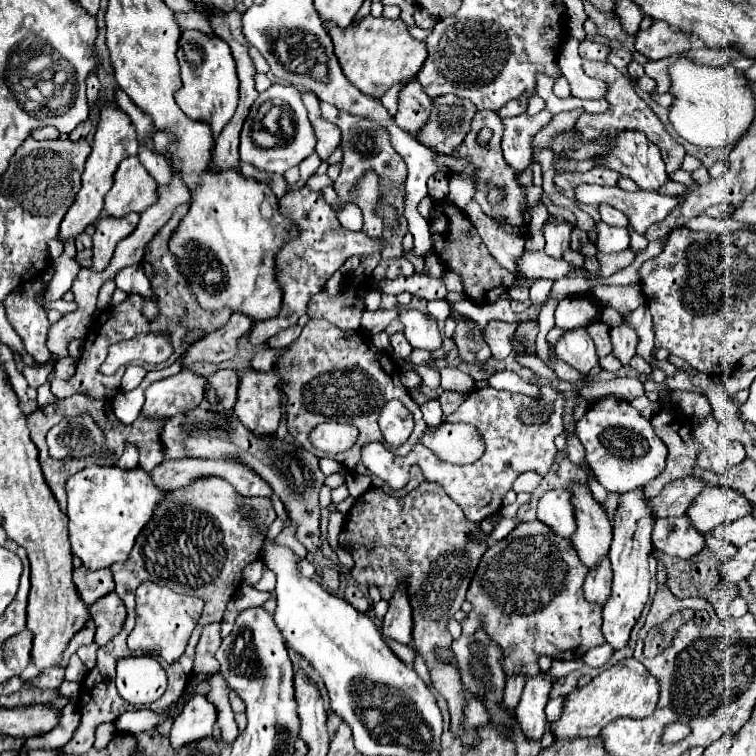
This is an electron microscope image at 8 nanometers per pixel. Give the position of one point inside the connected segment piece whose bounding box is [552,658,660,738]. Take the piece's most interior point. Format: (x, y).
(627, 689)

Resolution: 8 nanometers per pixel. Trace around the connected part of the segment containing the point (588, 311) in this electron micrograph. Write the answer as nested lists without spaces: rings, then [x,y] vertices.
[[[578,294],[562,299],[556,308],[556,326],[570,330],[592,324],[600,316],[600,306],[590,296]]]

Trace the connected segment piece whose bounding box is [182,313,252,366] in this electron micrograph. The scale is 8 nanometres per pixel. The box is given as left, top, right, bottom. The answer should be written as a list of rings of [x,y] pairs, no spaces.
[[[232,314],[230,322],[222,328],[216,330],[216,334],[210,334],[202,340],[198,340],[184,356],[182,366],[196,364],[196,362],[220,364],[230,360],[236,354],[238,338],[248,332],[252,322],[240,314]]]

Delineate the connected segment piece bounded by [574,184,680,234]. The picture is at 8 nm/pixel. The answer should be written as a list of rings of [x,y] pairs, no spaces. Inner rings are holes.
[[[580,184],[574,194],[582,204],[610,204],[618,208],[628,216],[630,226],[638,234],[644,234],[654,222],[664,220],[670,210],[680,204],[674,196],[660,196],[656,192],[624,192],[620,188],[598,184]]]

